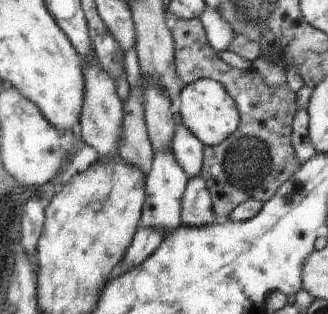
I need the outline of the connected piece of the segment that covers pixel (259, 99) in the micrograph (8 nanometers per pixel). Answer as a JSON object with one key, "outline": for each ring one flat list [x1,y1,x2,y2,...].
{"outline":[[199,18,190,20,177,20,172,24,172,35,174,38,174,47,176,52,174,59,176,70,179,71,180,78,184,85,193,83,199,78,209,78,222,84,231,95,235,95,234,102,239,103,239,111,243,111,243,127,239,131,235,130,235,135,231,134,231,139,223,140,217,146,205,147,204,162,201,177,206,180,207,187,214,200,214,210,218,213,221,221,227,221,231,213,241,203,249,198,256,199,263,203,281,189,282,183,285,183,291,175,297,173,300,167,297,156,294,154,294,119,299,111,299,95,289,90,287,83,282,86,269,87,254,69,242,70,232,67,217,57,216,51,208,44,205,30,199,21]]}

